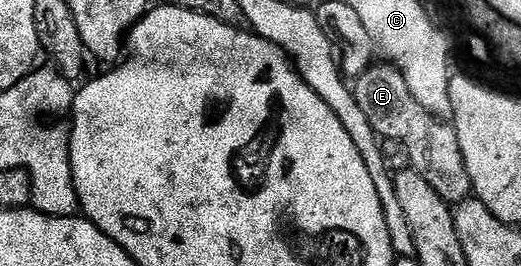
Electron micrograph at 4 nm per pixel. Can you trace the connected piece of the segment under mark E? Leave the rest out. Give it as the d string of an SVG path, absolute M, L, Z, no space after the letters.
M385 61L375 62L353 80L352 90L364 117L368 117L368 125L372 125L374 132L383 140L402 143L410 158L409 166L420 173L436 193L440 193L443 201L457 205L471 198L470 178L464 165L464 155L460 153L458 134L449 122L428 113L420 101L412 97L412 89L408 89L408 81L404 81L397 67Z

